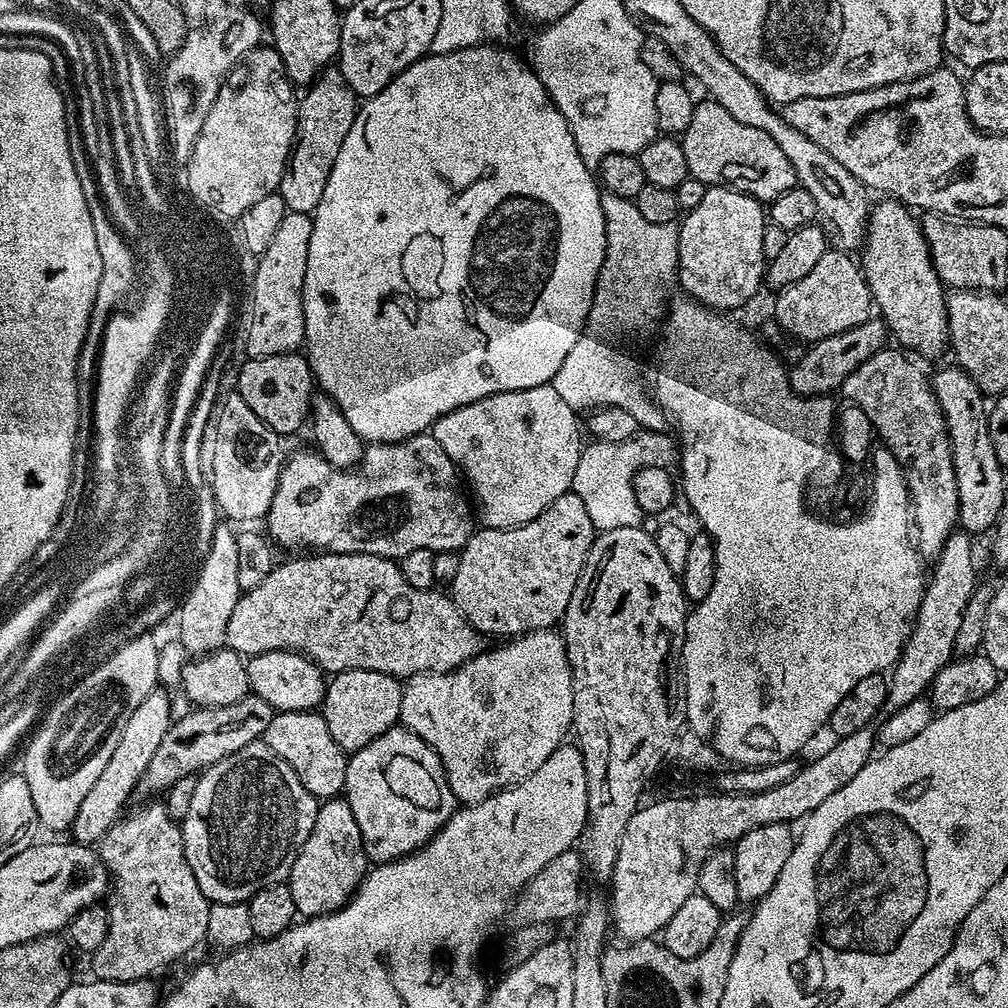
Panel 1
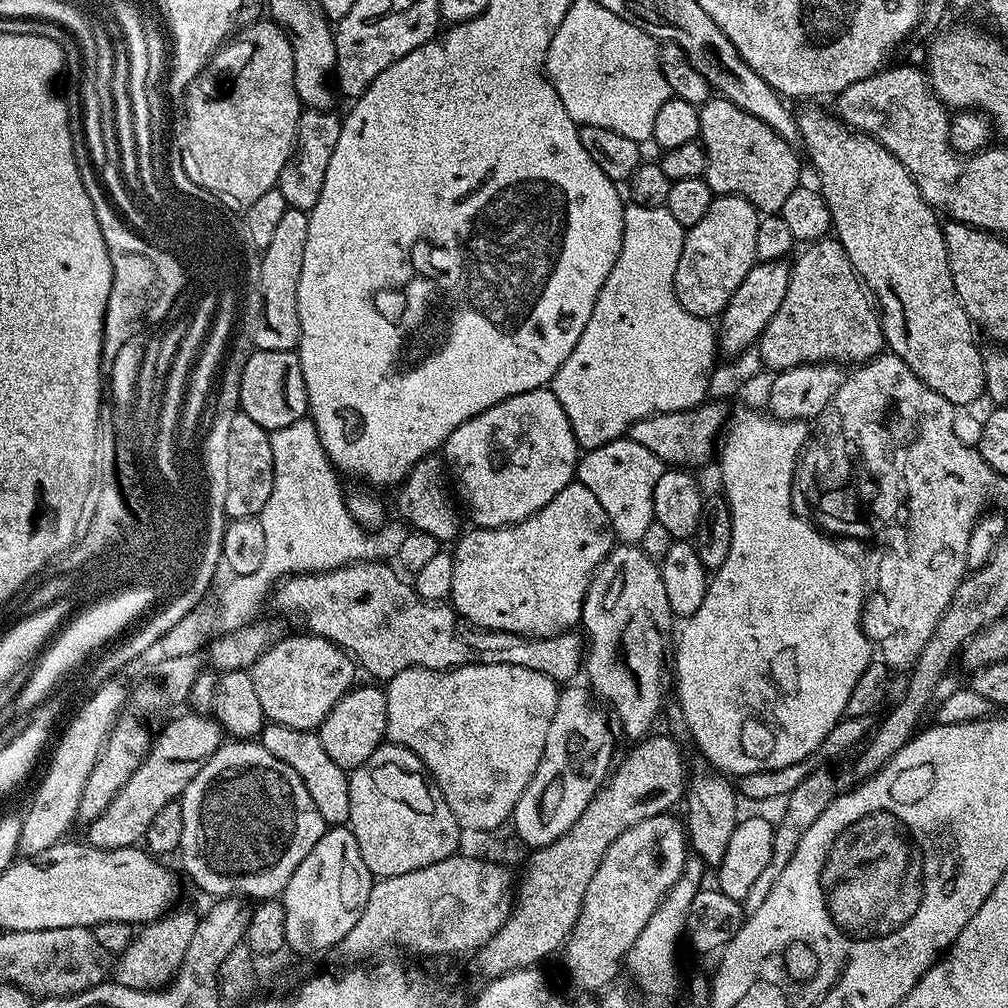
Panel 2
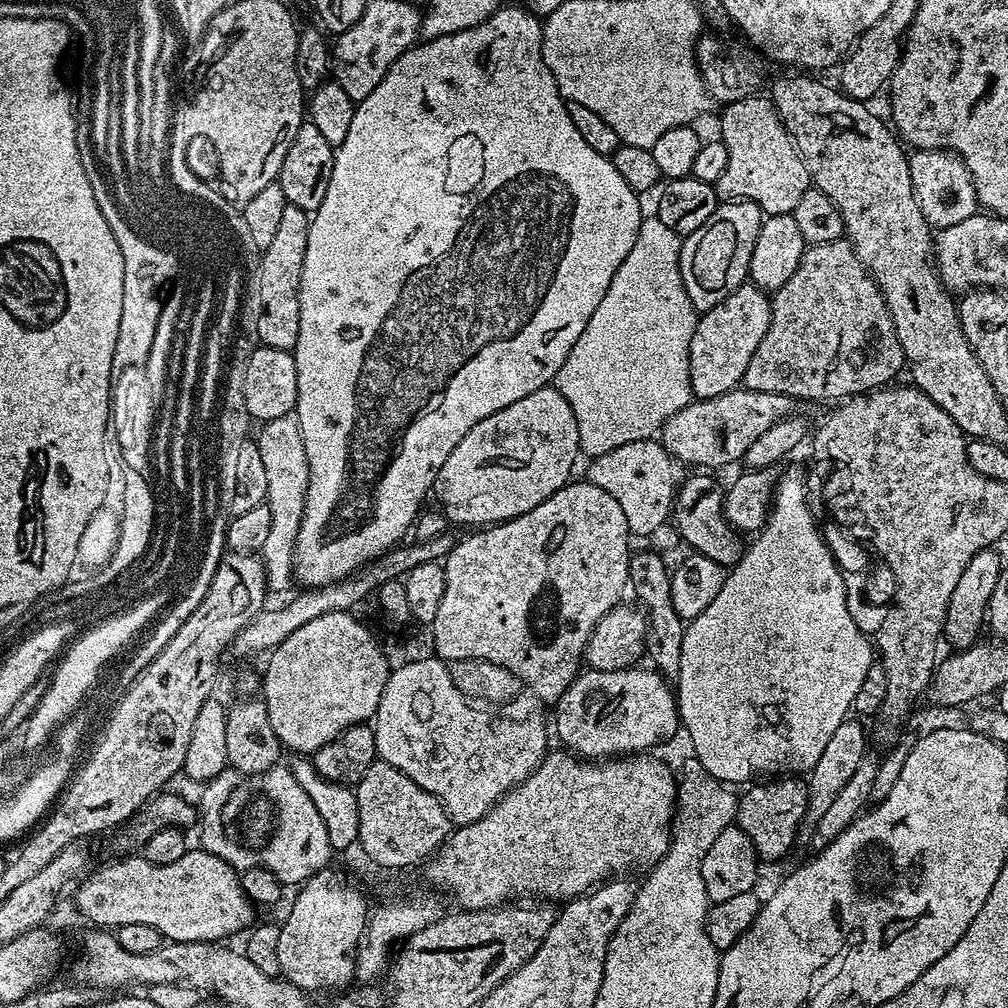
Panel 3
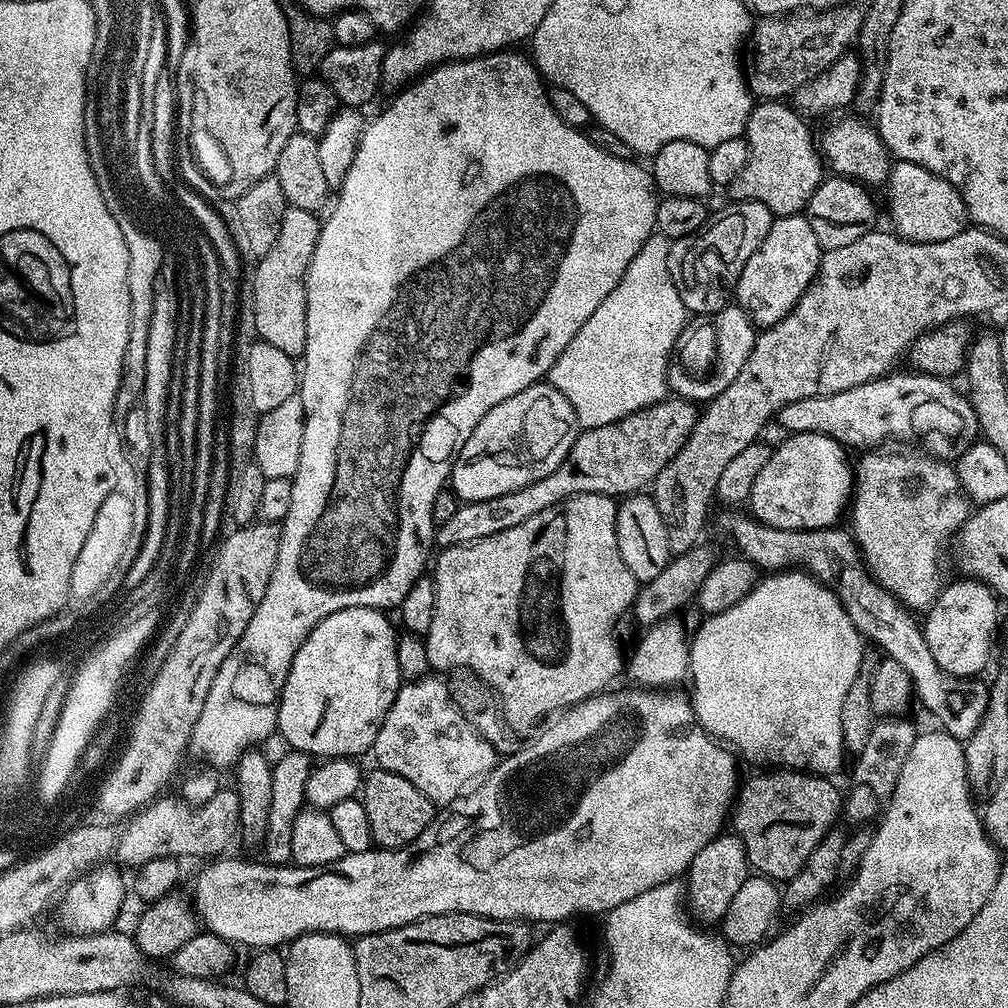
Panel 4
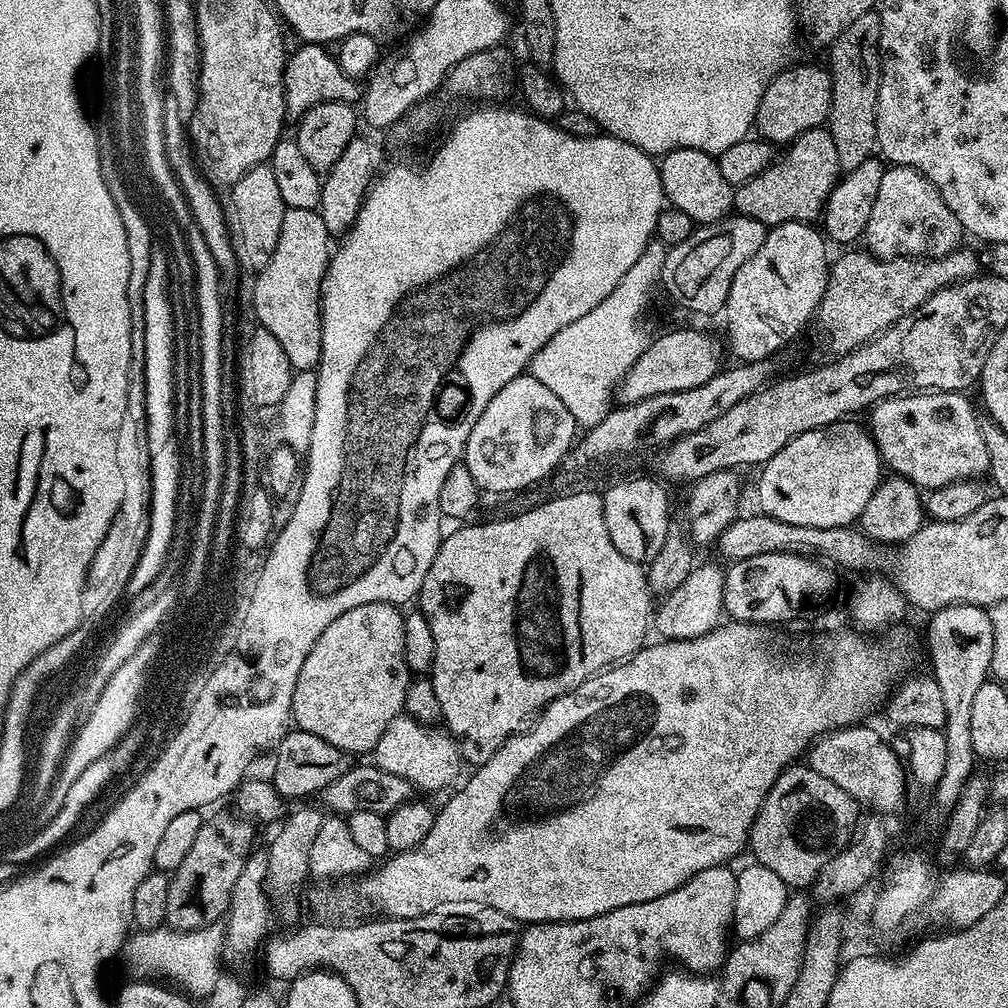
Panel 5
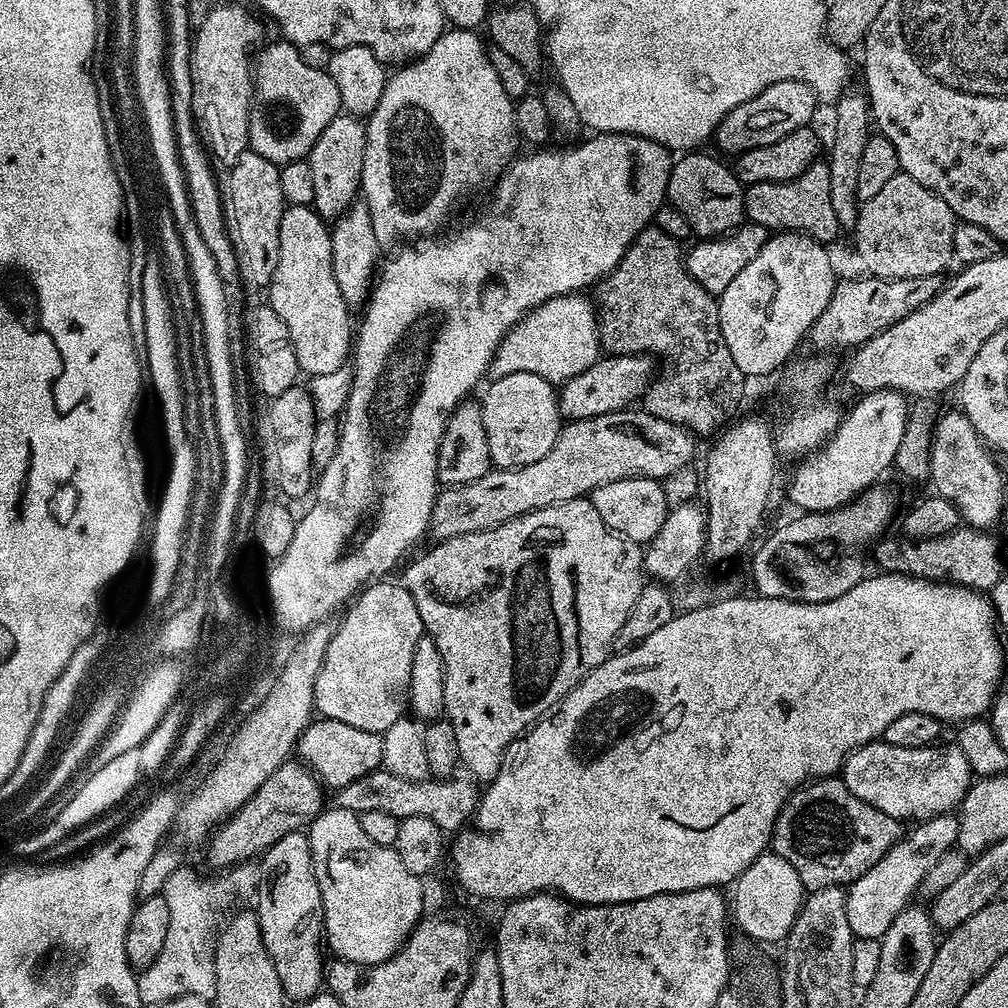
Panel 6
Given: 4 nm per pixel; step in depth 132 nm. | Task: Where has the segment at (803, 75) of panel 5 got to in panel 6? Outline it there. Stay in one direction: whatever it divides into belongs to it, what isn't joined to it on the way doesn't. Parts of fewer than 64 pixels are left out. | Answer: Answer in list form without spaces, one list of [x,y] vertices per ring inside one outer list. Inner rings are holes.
[[[774,82],[762,94],[750,98],[750,102],[742,102],[742,106],[734,106],[726,118],[716,127],[714,144],[724,152],[739,154],[746,150],[754,150],[758,146],[770,146],[770,142],[778,142],[778,138],[786,138],[794,130],[811,125],[812,115],[818,109],[816,91],[806,82]]]

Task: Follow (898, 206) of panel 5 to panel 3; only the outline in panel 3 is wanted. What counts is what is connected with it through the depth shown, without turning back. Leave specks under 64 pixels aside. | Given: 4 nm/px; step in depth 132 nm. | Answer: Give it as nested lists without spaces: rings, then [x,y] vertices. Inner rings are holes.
[[[918,148],[908,157],[914,194],[926,222],[933,229],[955,226],[977,215],[976,191],[970,170],[961,156],[938,148]]]

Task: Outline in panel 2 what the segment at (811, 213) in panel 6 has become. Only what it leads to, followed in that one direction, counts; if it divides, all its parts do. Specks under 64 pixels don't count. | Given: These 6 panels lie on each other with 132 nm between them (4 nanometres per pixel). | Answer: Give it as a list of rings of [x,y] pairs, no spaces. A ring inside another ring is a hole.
[[[710,98],[707,100],[706,103],[699,105],[699,109],[700,109],[700,135],[698,139],[700,143],[704,145],[704,149],[706,150],[706,158],[708,159],[708,161],[706,162],[706,170],[704,171],[703,179],[707,180],[708,185],[710,185],[710,187],[712,188],[713,193],[715,193],[716,196],[741,196],[742,198],[746,198],[753,206],[756,207],[756,211],[761,214],[779,213],[780,207],[782,206],[782,202],[786,202],[786,198],[790,198],[790,194],[792,193],[792,191],[795,190],[795,188],[798,187],[798,185],[801,183],[800,180],[801,157],[798,155],[798,152],[797,152],[798,157],[796,157],[796,152],[794,149],[792,149],[793,145],[789,143],[789,141],[783,140],[783,138],[776,131],[774,131],[773,128],[771,128],[770,126],[766,126],[766,122],[762,122],[758,118],[754,118],[754,114],[748,114],[746,110],[742,110],[738,106],[734,106],[734,102],[730,102],[729,100],[725,100],[723,98]]]

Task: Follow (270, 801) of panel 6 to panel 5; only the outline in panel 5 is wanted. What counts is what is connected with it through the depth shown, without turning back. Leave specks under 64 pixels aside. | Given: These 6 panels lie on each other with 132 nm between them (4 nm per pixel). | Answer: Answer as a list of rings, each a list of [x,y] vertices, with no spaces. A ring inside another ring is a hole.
[[[232,814],[232,816],[211,816],[205,819],[202,830],[198,830],[198,835],[194,837],[193,844],[190,845],[190,850],[186,854],[186,858],[182,858],[182,862],[178,862],[178,866],[174,869],[170,876],[170,894],[166,894],[166,918],[164,924],[170,928],[186,929],[186,928],[206,928],[210,924],[217,923],[227,913],[230,906],[230,898],[234,894],[234,886],[238,882],[238,874],[242,874],[242,866],[246,862],[248,853],[253,851],[254,844],[252,839],[255,838],[256,832],[253,821],[247,818],[241,818],[239,815]]]

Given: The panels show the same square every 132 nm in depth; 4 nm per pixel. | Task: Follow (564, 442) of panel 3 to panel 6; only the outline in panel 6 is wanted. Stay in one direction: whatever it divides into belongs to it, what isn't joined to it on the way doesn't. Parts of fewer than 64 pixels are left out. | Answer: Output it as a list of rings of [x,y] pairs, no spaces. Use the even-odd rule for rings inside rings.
[[[498,376],[493,384],[484,392],[484,400],[480,404],[482,422],[486,426],[486,442],[490,446],[490,458],[497,468],[521,468],[530,462],[538,462],[550,451],[550,446],[558,438],[562,427],[562,416],[555,407],[540,408],[541,381],[535,378],[509,378]]]

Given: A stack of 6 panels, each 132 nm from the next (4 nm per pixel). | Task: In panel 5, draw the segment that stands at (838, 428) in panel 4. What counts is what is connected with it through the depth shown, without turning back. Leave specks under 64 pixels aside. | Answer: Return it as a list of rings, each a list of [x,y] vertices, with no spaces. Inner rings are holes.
[[[921,390],[887,396],[871,406],[866,427],[880,451],[880,459],[893,473],[913,480],[917,488],[931,490],[950,482],[980,478],[988,471],[982,420],[976,417],[964,392]]]

